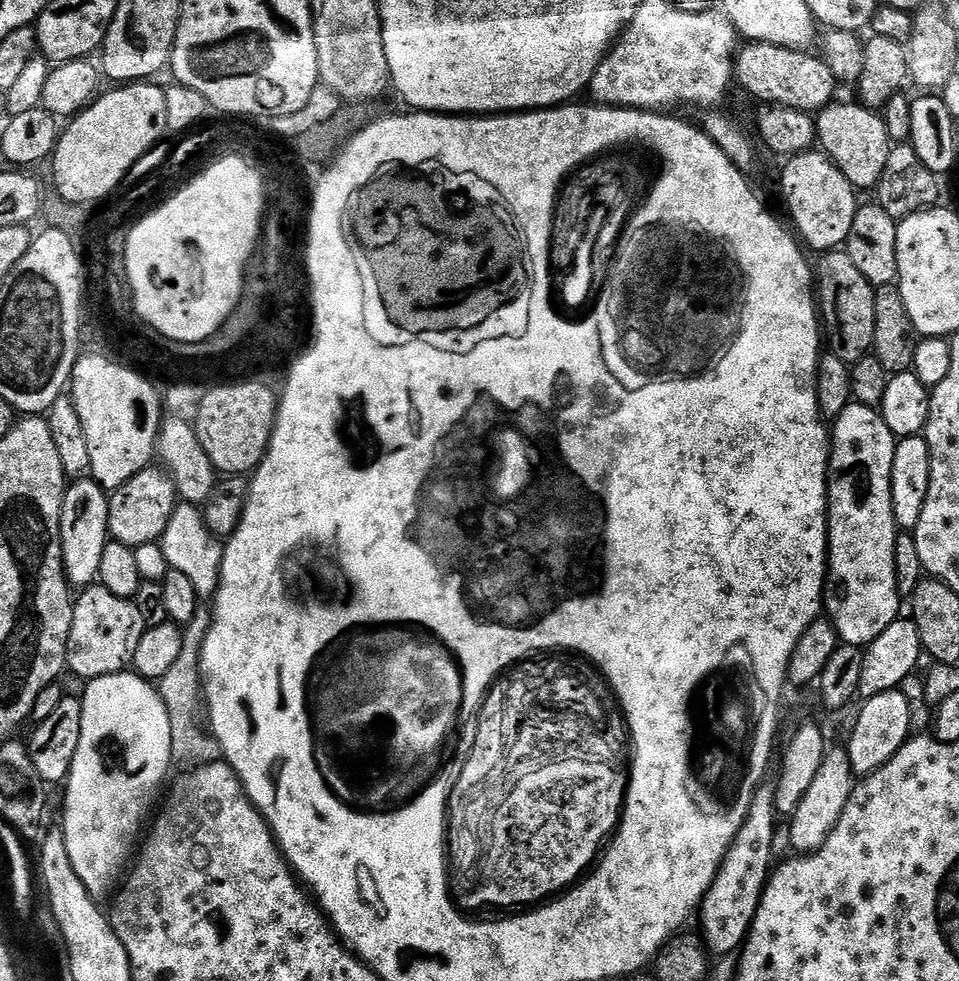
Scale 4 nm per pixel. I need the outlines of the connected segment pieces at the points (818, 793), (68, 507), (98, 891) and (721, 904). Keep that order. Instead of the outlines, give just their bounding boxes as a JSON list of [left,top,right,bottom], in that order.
[[788,747,858,854],[60,478,110,590],[62,671,174,898],[698,778,779,956]]

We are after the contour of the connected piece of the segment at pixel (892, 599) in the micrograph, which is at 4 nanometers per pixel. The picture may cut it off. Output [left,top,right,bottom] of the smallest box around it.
[826,402,902,649]

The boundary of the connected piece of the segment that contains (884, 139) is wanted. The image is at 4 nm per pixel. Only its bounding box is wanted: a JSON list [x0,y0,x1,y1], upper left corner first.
[814,102,893,190]

